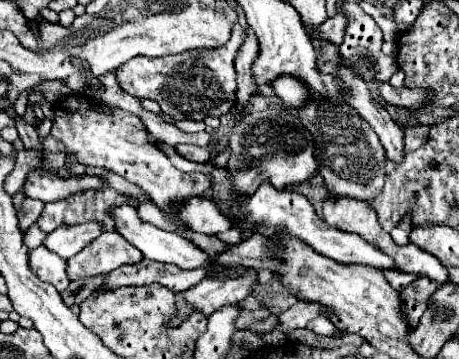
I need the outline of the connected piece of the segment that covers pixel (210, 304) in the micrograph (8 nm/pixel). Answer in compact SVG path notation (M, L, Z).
M247 270L245 278L205 278L197 286L175 294L177 312L169 322L165 322L165 326L179 326L185 318L189 318L189 314L193 314L193 310L211 316L223 306L233 306L251 292L255 282L255 270Z

